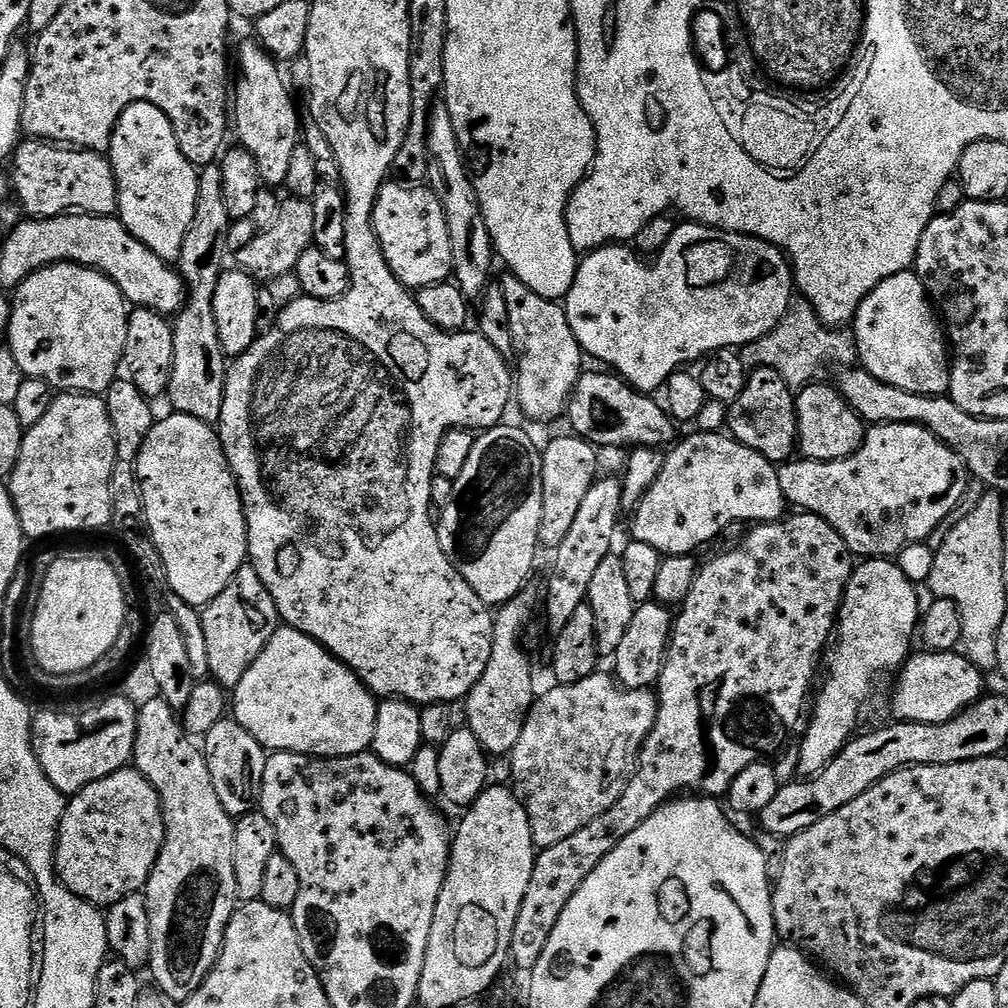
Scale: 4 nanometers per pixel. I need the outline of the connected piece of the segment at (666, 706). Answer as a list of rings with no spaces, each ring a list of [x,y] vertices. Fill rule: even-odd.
[[[803,510],[785,515],[783,519],[772,523],[757,523],[755,526],[749,527],[744,536],[738,542],[733,543],[730,548],[732,549],[729,552],[720,552],[713,560],[699,565],[693,585],[688,590],[688,596],[679,605],[680,613],[678,611],[675,613],[672,621],[672,637],[668,642],[668,652],[664,655],[664,665],[658,681],[656,721],[642,746],[640,757],[636,759],[636,766],[632,770],[632,775],[628,777],[628,784],[622,790],[618,802],[614,802],[614,806],[610,806],[610,810],[606,810],[606,814],[598,814],[598,818],[594,818],[594,822],[582,826],[582,830],[578,830],[578,834],[570,834],[570,838],[566,838],[566,842],[558,842],[558,846],[545,848],[537,855],[534,862],[534,874],[530,874],[530,886],[526,889],[526,898],[522,898],[522,910],[518,910],[518,922],[514,922],[514,938],[510,949],[511,963],[513,965],[516,963],[524,971],[524,974],[531,973],[532,968],[538,966],[538,958],[542,958],[542,950],[546,950],[546,942],[550,942],[550,934],[554,934],[554,926],[558,926],[558,918],[562,914],[562,910],[566,910],[566,902],[570,902],[570,898],[574,898],[578,886],[582,886],[582,882],[586,882],[586,878],[590,878],[590,874],[596,869],[598,862],[602,862],[602,858],[606,854],[610,854],[610,850],[614,850],[614,846],[618,846],[618,842],[622,842],[622,838],[626,838],[626,834],[634,834],[634,830],[638,830],[638,826],[642,826],[642,822],[646,822],[646,818],[650,818],[650,814],[654,814],[654,810],[677,797],[681,790],[691,790],[693,793],[703,794],[709,798],[727,797],[734,778],[738,778],[738,774],[742,770],[746,770],[746,766],[754,766],[767,761],[772,758],[768,756],[782,751],[787,746],[792,731],[800,724],[800,715],[803,712],[805,715],[806,705],[809,703],[810,693],[813,691],[812,679],[816,676],[816,667],[819,664],[821,667],[822,653],[829,647],[830,641],[833,639],[840,603],[852,577],[854,554],[846,546],[846,542],[838,534],[838,530],[834,530],[834,526],[830,526],[822,518],[815,516],[813,512]]]

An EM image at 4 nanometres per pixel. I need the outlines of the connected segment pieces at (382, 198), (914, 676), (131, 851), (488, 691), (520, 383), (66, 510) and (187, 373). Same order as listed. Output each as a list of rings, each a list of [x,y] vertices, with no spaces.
[[[392,183],[380,187],[372,221],[394,278],[410,290],[445,283],[453,275],[454,250],[450,250],[450,229],[446,227],[446,214],[442,214],[442,202],[427,186]]]
[[[913,651],[898,669],[900,681],[892,692],[892,712],[897,721],[937,724],[948,722],[985,695],[985,673],[975,668],[967,656],[959,651],[933,652]]]
[[[134,766],[119,768],[114,774],[102,778],[98,782],[90,782],[81,792],[77,792],[64,805],[64,813],[60,819],[60,833],[56,835],[56,876],[61,884],[65,884],[78,898],[97,906],[111,906],[122,902],[122,898],[137,895],[147,884],[150,874],[160,857],[164,845],[164,811],[160,805],[160,795],[150,786],[150,782]]]
[[[521,590],[512,599],[495,609],[492,625],[492,649],[490,662],[486,662],[486,670],[482,670],[482,678],[474,682],[462,707],[468,715],[467,728],[478,738],[489,757],[507,757],[514,750],[518,738],[522,738],[522,726],[526,722],[528,712],[532,709],[532,664],[526,653],[520,649],[520,639],[532,620],[532,611],[537,611],[538,596],[529,590]]]
[[[511,274],[505,275],[505,280],[502,280],[502,287],[504,290],[504,297],[506,298],[506,306],[510,309],[510,334],[514,334],[514,400],[520,408],[532,420],[552,420],[555,416],[563,417],[568,407],[568,399],[574,390],[574,386],[578,382],[578,378],[582,374],[582,367],[580,368],[580,359],[582,353],[580,350],[580,343],[578,338],[574,338],[574,330],[570,330],[570,322],[564,313],[563,303],[555,300],[547,300],[542,298],[542,294],[534,294],[534,290],[530,290],[530,286],[523,284],[517,276]]]
[[[60,392],[49,412],[38,426],[27,429],[22,442],[22,454],[7,481],[14,510],[20,519],[25,537],[40,540],[43,536],[56,536],[59,532],[92,532],[95,528],[108,528],[112,523],[110,478],[116,465],[114,430],[106,410],[103,395],[87,392]]]
[[[219,163],[201,167],[198,175],[198,206],[194,210],[194,222],[190,222],[190,230],[186,230],[186,242],[182,242],[182,254],[178,261],[178,271],[184,277],[186,299],[183,308],[174,316],[174,370],[170,374],[166,400],[176,407],[173,409],[179,415],[198,418],[216,426],[222,414],[230,364],[218,338],[214,294],[218,290],[220,274],[226,268],[224,254],[229,251],[227,234],[234,222],[226,210],[226,198],[222,198],[222,170]]]

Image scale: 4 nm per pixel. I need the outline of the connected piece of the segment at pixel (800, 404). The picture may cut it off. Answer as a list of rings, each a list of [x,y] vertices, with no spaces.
[[[813,382],[799,389],[796,396],[798,452],[806,460],[841,460],[853,456],[864,444],[864,419],[842,398],[831,383]]]

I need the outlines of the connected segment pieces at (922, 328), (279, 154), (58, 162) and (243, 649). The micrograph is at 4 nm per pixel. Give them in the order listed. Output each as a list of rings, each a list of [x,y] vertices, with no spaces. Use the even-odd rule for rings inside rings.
[[[915,271],[899,272],[886,278],[864,299],[856,311],[854,335],[859,363],[867,372],[874,374],[874,378],[890,382],[890,386],[898,386],[898,390],[910,390],[910,394],[949,395],[952,365],[946,329]]]
[[[249,38],[244,40],[240,44],[240,81],[235,81],[234,84],[234,136],[237,136],[239,147],[247,149],[251,153],[252,157],[258,162],[258,174],[260,175],[261,181],[268,186],[276,186],[272,184],[280,184],[280,186],[287,185],[288,175],[290,174],[290,162],[294,158],[294,150],[301,147],[302,144],[302,119],[296,113],[296,104],[292,101],[292,92],[288,89],[288,84],[284,81],[284,76],[280,73],[281,65],[276,61],[272,55],[269,54],[265,48],[260,45],[255,39]]]
[[[28,138],[17,148],[15,164],[14,196],[20,199],[29,217],[63,216],[75,212],[89,212],[91,216],[117,215],[120,191],[107,155]]]
[[[248,562],[240,567],[234,578],[230,578],[226,590],[222,590],[218,598],[204,605],[201,622],[209,655],[209,677],[225,690],[234,690],[238,682],[246,678],[246,670],[254,666],[266,642],[270,642],[282,624],[270,590],[266,590],[262,578],[258,578],[258,570],[254,570]]]

